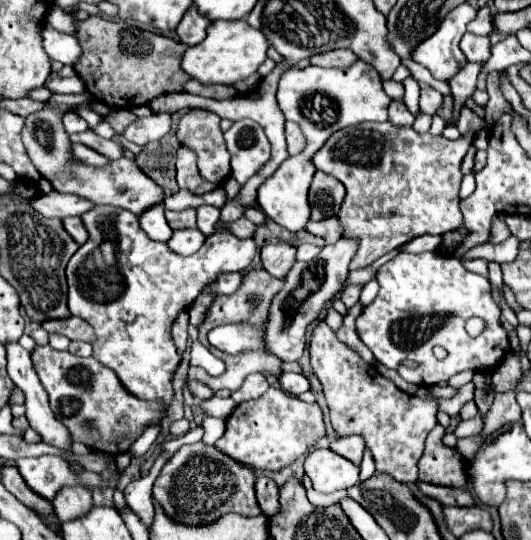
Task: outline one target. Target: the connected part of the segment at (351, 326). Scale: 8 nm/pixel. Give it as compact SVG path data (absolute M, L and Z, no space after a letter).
M355 304L355 308L349 310L349 314L343 318L343 326L337 330L337 338L341 342L345 342L347 346L351 346L357 354L361 354L361 358L367 362L367 364L373 364L373 352L359 340L357 336L357 330L355 330L355 318L361 314L361 304Z

